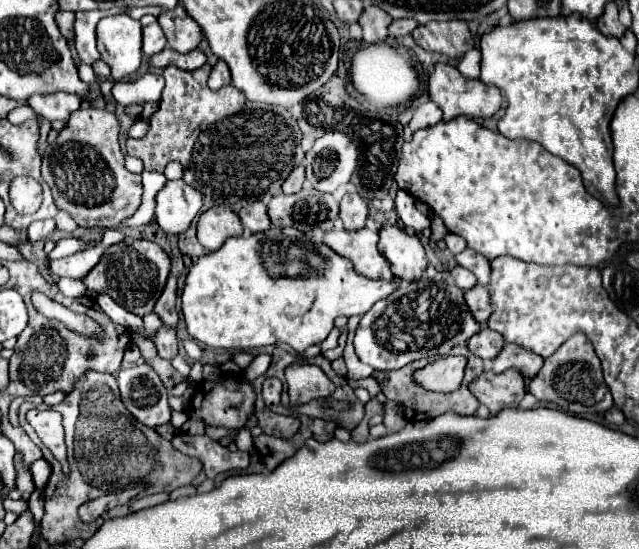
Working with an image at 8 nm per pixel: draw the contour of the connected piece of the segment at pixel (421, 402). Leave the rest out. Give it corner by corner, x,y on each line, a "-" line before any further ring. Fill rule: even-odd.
456,346
456,348
452,350
452,354
462,354
462,356
466,358
466,368
464,368
464,380
462,380
460,388
454,390
454,392
448,392
448,394
424,390
418,382
414,382
414,378
412,378
414,370
420,368
420,366
426,366
426,360
418,360
418,362
414,362
414,364
408,364
408,366
400,368
400,370
374,372
372,378
380,384
384,396
386,396
388,400
392,400
392,402
396,402
396,404
402,406
402,414
404,414
406,422
426,422
426,420
432,420
432,418
436,418
436,416
440,416
440,414
446,414
446,412
456,412
456,414
462,414
462,416
472,416
472,414
478,410
480,402
472,396
472,392
468,390
468,384
470,384
472,380
476,380
476,378
484,372
484,362
482,362
482,358
472,356
466,346

